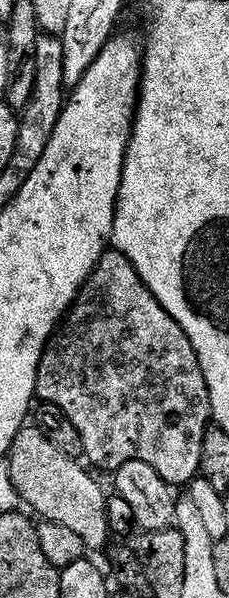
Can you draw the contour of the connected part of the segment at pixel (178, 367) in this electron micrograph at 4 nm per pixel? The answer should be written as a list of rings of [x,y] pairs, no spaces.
[[[109,249],[102,255],[68,315],[45,346],[37,366],[36,398],[41,403],[59,405],[67,413],[67,421],[83,437],[84,458],[89,459],[90,468],[116,473],[127,461],[143,461],[174,489],[198,478],[203,437],[211,426],[209,390],[199,357],[179,321],[159,305],[135,265],[119,250]]]

